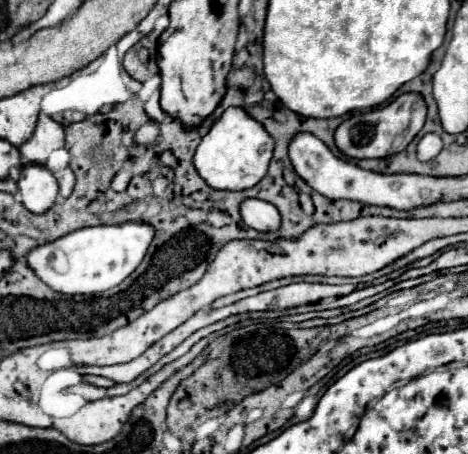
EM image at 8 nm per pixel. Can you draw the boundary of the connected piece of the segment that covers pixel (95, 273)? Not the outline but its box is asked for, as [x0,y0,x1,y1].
[27,222,155,294]

